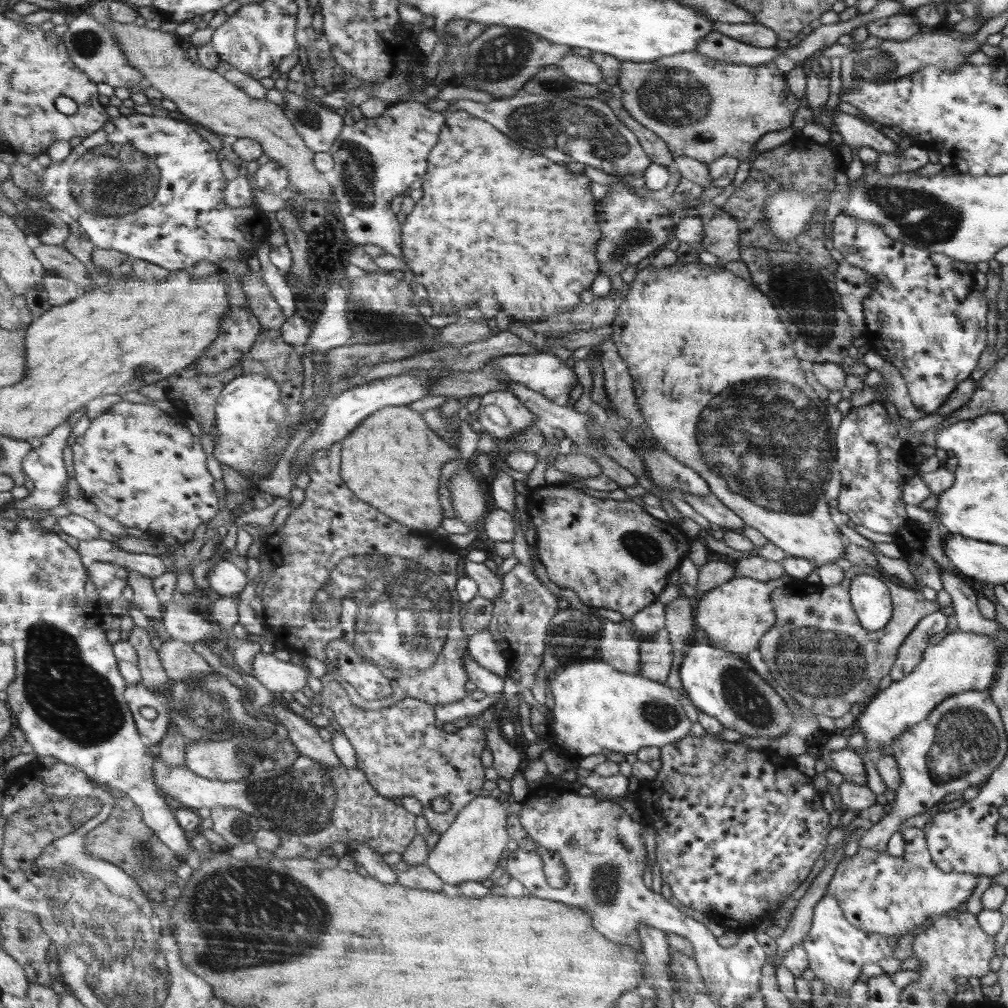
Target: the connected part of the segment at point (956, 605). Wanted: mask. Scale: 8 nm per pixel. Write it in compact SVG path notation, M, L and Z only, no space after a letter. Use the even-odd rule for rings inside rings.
M942 568L940 579L944 590L950 594L958 629L962 632L976 632L980 636L995 636L1003 626L996 619L986 619L977 607L977 593L962 581L962 578Z

